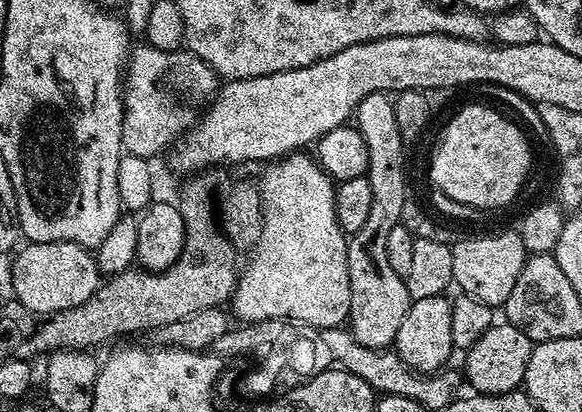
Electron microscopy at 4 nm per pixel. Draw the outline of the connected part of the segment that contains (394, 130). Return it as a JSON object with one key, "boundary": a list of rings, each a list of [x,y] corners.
{"boundary":[[[377,91],[360,101],[352,116],[358,132],[368,145],[368,169],[365,176],[372,185],[372,209],[368,222],[349,236],[346,245],[348,261],[348,285],[350,286],[350,317],[348,329],[368,349],[385,351],[393,348],[396,333],[400,333],[400,321],[408,313],[412,302],[406,280],[392,269],[388,261],[388,233],[401,221],[401,210],[408,198],[406,192],[406,151],[400,137],[400,125],[396,125],[396,109],[393,98],[385,91]]]}

